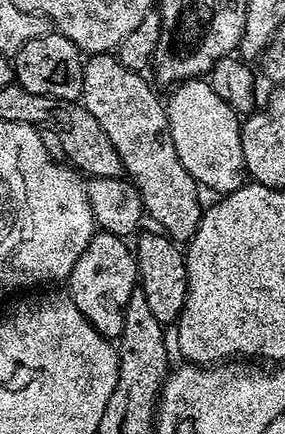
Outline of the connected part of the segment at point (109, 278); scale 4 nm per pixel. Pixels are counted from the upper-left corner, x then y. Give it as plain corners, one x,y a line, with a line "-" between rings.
97,230
86,249
82,249
82,257
78,257
66,280
66,291
72,296
74,305
78,305
78,309
84,314
86,321
94,325
96,332
109,341
119,340
124,310
132,292
138,287
136,256
133,248
124,243
127,242
119,235

